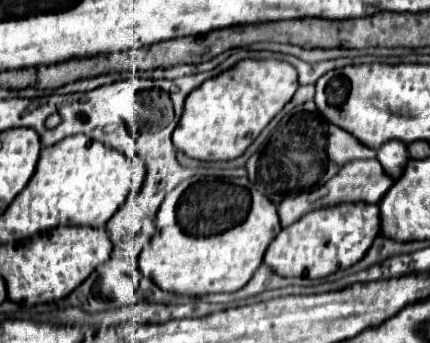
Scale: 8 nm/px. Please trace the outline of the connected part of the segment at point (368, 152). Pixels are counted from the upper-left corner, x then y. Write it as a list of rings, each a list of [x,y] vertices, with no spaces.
[[[331,125],[327,127],[327,163],[335,163],[335,167],[343,167],[353,159],[373,159],[375,149],[363,145],[347,131]]]

